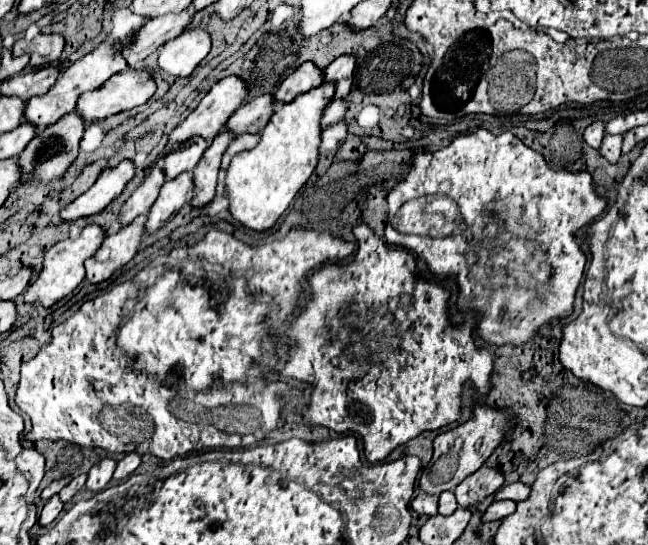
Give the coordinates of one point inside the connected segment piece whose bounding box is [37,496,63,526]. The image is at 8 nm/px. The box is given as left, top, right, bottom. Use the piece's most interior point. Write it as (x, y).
(51, 510)

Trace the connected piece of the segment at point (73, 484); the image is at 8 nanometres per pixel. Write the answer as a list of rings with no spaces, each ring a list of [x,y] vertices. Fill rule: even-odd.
[[[81,474],[81,476],[77,476],[77,478],[73,478],[61,492],[59,492],[59,498],[61,498],[61,502],[63,504],[67,504],[81,488],[83,488],[83,484],[85,484],[85,480],[87,480],[87,474]]]

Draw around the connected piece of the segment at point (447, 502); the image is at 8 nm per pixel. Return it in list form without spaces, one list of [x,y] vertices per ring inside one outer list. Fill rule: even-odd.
[[[443,492],[439,496],[439,514],[441,516],[449,516],[451,512],[455,512],[457,508],[457,500],[455,500],[455,494],[453,492]]]

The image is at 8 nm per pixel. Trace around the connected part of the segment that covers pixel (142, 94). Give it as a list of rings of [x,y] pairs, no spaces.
[[[139,64],[111,76],[101,88],[83,94],[77,102],[77,110],[89,122],[105,120],[117,112],[145,104],[155,90],[153,76],[143,64]]]

